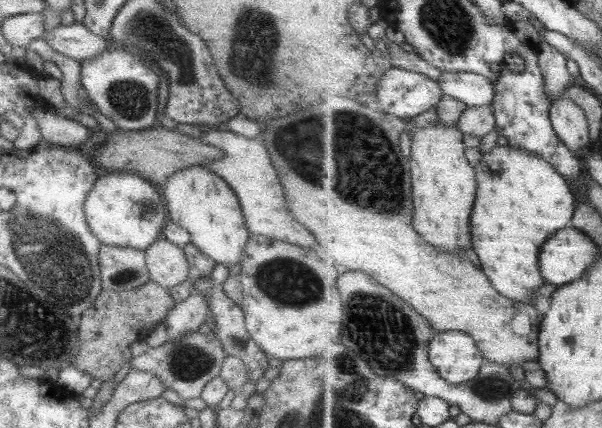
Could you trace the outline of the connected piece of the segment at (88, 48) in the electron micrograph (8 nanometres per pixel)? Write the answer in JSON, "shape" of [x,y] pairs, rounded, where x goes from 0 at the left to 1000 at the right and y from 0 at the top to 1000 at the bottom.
{"shape":[[[140,54],[100,56],[85,68],[73,96],[93,121],[130,145],[161,136],[179,117],[179,98],[143,65]]]}

